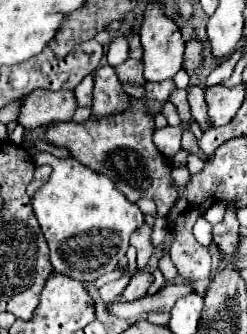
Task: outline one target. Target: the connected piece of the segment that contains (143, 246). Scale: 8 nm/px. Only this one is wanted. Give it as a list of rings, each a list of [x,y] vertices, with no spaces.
[[[144,225],[144,227],[140,227],[140,229],[130,237],[130,243],[132,243],[132,245],[136,247],[136,251],[138,251],[138,255],[136,255],[136,267],[138,267],[140,271],[146,269],[148,259],[150,259],[150,255],[152,255],[150,233],[152,233],[152,229],[150,229],[148,225]]]

